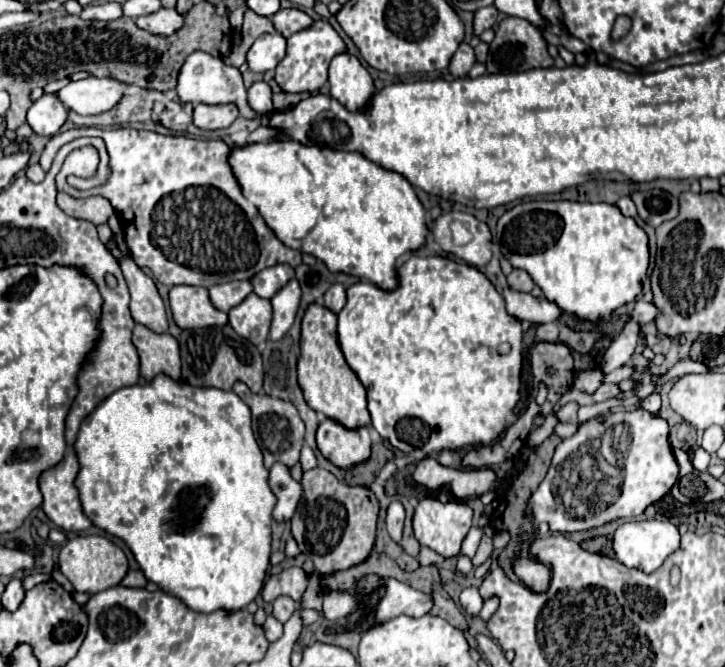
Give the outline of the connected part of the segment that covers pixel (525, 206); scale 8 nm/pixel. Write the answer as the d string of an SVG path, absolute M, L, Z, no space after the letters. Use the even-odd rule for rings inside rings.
M526 200L506 210L496 224L502 256L520 270L526 270L544 296L556 302L566 314L584 320L598 320L612 314L626 302L632 302L642 290L648 270L648 236L612 204L590 204L570 200Z

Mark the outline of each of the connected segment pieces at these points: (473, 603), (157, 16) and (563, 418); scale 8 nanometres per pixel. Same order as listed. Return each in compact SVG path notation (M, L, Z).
M474 586L462 590L462 610L464 610L466 616L470 616L470 618L478 616L480 610L482 610L482 602L484 600L482 600L482 596L478 594L478 590Z
M160 8L154 14L140 16L134 22L138 28L144 28L158 36L172 36L176 30L182 28L182 16L176 10L168 10L168 8Z
M570 402L570 404L564 404L562 408L558 406L558 410L556 410L554 414L556 414L556 418L558 418L560 422L570 422L570 424L574 424L574 422L576 422L576 412L578 412L578 404L576 404L576 402Z

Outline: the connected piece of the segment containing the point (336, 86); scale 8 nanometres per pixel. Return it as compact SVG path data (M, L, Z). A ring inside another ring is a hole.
M338 54L330 62L330 94L350 112L368 108L368 100L376 94L372 76L352 54Z

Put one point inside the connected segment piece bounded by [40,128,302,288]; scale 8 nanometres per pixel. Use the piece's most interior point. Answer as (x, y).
(183, 214)

